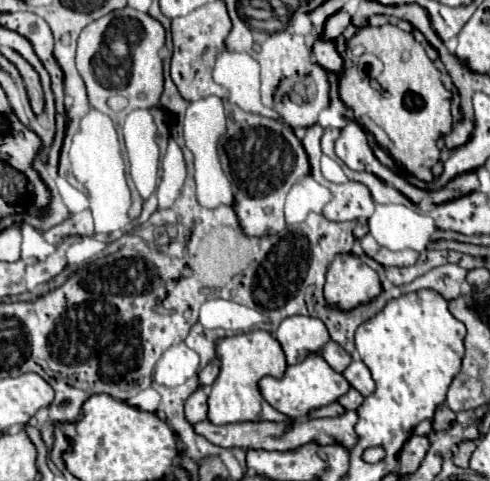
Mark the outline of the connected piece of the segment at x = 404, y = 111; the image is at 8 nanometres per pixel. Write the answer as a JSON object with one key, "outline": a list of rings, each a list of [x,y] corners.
{"outline":[[[384,24],[378,28],[362,26],[356,36],[348,40],[350,50],[356,44],[360,44],[368,54],[374,54],[384,68],[380,76],[370,78],[368,74],[358,74],[356,62],[350,60],[350,64],[346,64],[340,72],[340,100],[396,162],[400,162],[416,178],[430,182],[434,178],[432,166],[440,158],[436,140],[452,128],[452,94],[444,88],[440,72],[426,56],[422,44],[414,40],[410,32],[404,32],[394,24]]]}

